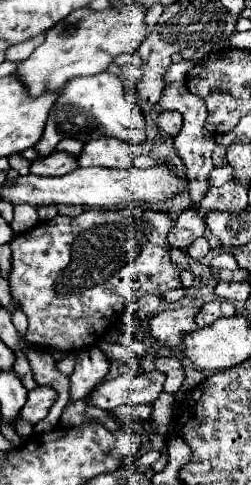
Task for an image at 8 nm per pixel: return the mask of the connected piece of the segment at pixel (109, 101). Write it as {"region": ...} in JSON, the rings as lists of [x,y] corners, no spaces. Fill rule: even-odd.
{"region":[[[108,71],[92,75],[92,77],[74,77],[72,83],[68,83],[62,89],[58,103],[52,107],[52,113],[48,117],[44,135],[34,145],[34,149],[44,157],[44,155],[50,155],[56,149],[58,141],[62,141],[66,137],[88,143],[88,141],[100,139],[104,135],[122,139],[130,145],[140,145],[146,141],[142,109],[126,97],[126,89],[124,89],[122,81]]]}

